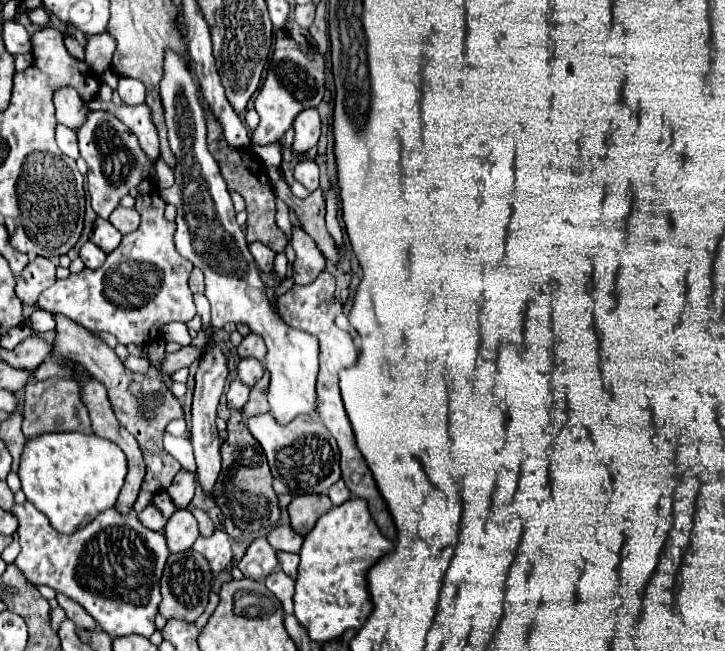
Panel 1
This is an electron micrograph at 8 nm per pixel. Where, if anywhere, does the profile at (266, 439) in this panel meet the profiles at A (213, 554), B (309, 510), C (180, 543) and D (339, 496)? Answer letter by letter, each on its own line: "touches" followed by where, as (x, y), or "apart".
A: apart
B: touches (311, 493)
C: apart
D: touches (332, 485)

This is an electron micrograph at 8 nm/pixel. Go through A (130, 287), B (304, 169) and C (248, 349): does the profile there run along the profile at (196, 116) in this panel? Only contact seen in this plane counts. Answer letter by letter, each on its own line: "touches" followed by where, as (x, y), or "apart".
A: touches (176, 247)
B: apart
C: touches (263, 341)

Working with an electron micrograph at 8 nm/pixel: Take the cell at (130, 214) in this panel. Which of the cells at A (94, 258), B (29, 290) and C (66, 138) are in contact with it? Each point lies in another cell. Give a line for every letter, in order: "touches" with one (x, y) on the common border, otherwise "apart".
A: apart
B: apart
C: apart

